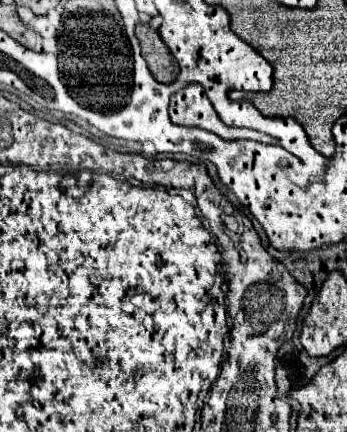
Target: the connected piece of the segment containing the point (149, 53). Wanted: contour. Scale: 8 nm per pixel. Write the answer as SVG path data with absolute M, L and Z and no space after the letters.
M139 22L135 28L135 34L139 38L143 58L147 60L151 74L159 82L173 82L175 76L179 74L179 64L173 58L173 54L169 52L169 48L165 46L165 42L161 40L159 32L153 30L149 24Z

